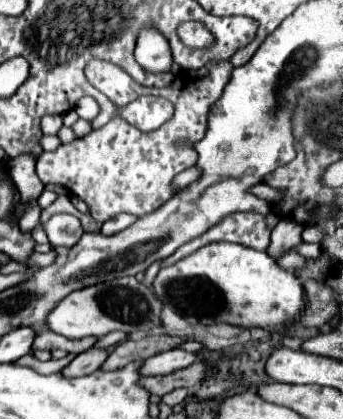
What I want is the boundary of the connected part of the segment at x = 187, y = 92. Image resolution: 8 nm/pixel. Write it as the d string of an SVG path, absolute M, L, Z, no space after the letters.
M93 59L85 67L85 75L95 89L99 89L111 99L113 105L125 107L127 103L135 101L141 95L161 95L175 105L175 115L169 119L169 123L163 123L163 127L149 133L143 133L137 127L127 123L123 125L107 123L105 127L91 131L87 137L61 145L53 153L43 153L37 159L39 179L45 185L47 183L63 185L73 195L83 199L89 207L89 215L97 223L105 223L107 219L119 213L133 213L137 217L143 217L155 211L177 193L177 187L173 185L173 177L197 163L199 159L197 151L193 147L179 149L177 141L187 139L191 145L195 145L197 141L203 139L207 131L209 109L221 97L223 87L231 77L231 69L233 65L229 61L211 63L205 67L205 77L203 77L203 69L183 71L175 77L175 81L169 87L149 89L135 83L121 67L101 59Z

